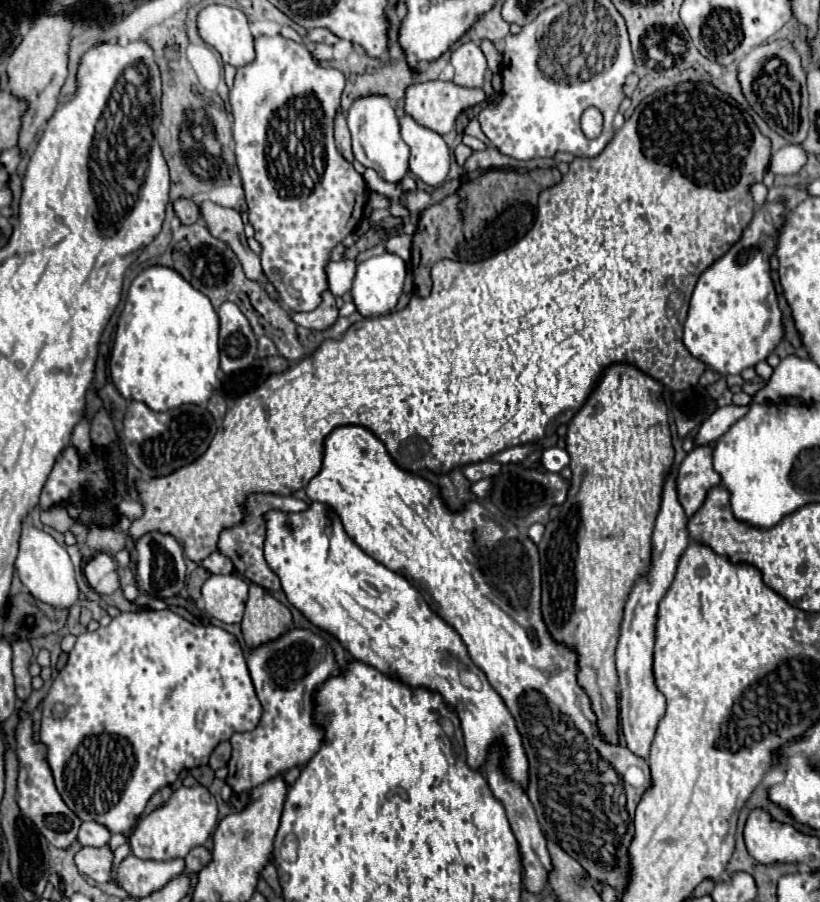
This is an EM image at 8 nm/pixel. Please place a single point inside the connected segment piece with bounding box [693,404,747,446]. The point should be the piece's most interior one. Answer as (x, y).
(719, 422)

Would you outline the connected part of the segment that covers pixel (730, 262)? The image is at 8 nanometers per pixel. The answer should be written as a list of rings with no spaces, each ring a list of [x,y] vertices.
[[[779,204],[759,206],[755,210],[751,224],[743,230],[743,238],[735,246],[731,246],[731,250],[723,258],[719,258],[713,266],[709,266],[701,274],[693,290],[689,314],[685,322],[683,344],[697,360],[701,360],[705,366],[719,372],[721,376],[741,374],[745,368],[765,360],[783,338],[781,310],[777,306],[777,294],[769,276],[769,256],[775,252],[775,242],[777,242],[781,224],[783,224],[783,216],[781,216]]]

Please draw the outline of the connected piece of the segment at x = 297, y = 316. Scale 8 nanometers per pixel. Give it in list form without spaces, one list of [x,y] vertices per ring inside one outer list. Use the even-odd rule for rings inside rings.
[[[325,290],[321,294],[321,304],[311,312],[291,312],[291,320],[299,326],[311,328],[311,330],[325,330],[337,320],[337,306],[335,296]]]

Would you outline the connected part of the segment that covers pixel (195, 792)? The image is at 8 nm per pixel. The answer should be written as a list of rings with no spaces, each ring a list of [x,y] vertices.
[[[201,784],[191,788],[181,786],[177,788],[171,798],[155,808],[149,816],[141,818],[129,836],[131,850],[137,858],[145,860],[169,860],[169,858],[183,858],[193,846],[205,844],[209,834],[217,824],[217,802],[209,794],[209,790]]]

